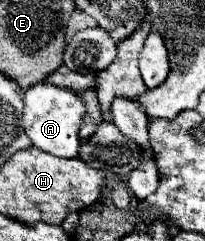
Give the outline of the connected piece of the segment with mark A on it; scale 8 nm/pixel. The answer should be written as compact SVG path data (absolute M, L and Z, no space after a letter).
M46 81L32 85L24 93L24 113L22 113L22 117L24 117L26 135L30 137L30 141L36 149L46 151L50 155L66 157L66 159L78 155L78 147L80 147L78 129L80 129L84 113L86 113L86 107L76 97L74 91L50 85Z

